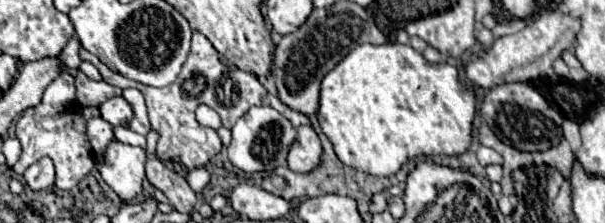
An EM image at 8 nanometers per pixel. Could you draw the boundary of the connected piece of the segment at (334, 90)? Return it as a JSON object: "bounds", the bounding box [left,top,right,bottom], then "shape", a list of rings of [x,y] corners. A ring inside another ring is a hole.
{"bounds":[317,45,475,177],"shape":[[[359,45],[321,83],[321,105],[317,111],[323,133],[331,139],[337,157],[363,173],[389,177],[401,165],[423,155],[461,155],[471,149],[475,93],[463,89],[459,73],[449,63],[429,63],[411,45]]]}

